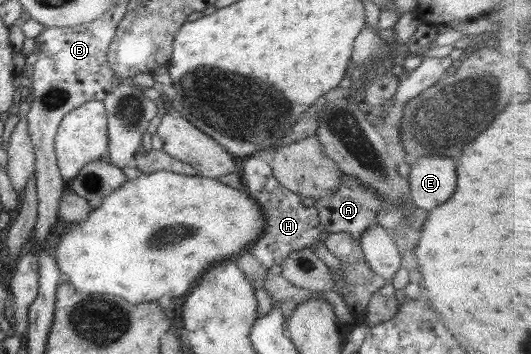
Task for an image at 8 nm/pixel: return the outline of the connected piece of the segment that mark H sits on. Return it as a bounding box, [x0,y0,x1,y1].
[240,156,324,269]

